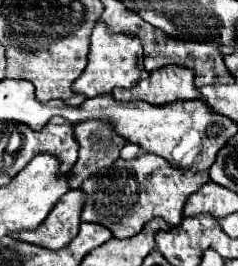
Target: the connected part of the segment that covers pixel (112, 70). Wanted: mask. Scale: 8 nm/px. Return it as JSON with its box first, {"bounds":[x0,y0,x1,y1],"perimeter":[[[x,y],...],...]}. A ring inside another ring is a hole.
{"bounds":[72,23,150,97],"perimeter":[[[96,23],[90,35],[90,55],[88,65],[82,71],[82,75],[72,83],[72,91],[84,97],[96,97],[102,93],[110,93],[114,87],[130,89],[138,81],[146,79],[150,73],[142,67],[142,51],[140,41],[132,39],[132,35],[112,35],[104,29],[102,23]]]}

